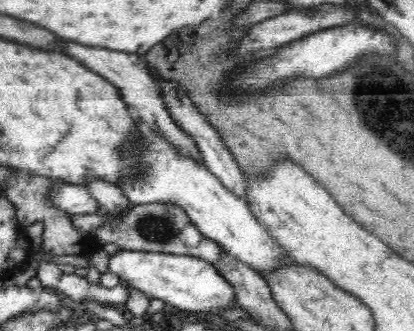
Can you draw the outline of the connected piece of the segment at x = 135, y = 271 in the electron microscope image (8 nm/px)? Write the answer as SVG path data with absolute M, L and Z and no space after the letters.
M122 250L110 255L108 271L147 297L163 300L182 310L214 313L237 306L233 286L209 262L194 256Z

